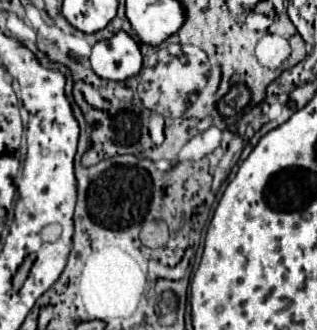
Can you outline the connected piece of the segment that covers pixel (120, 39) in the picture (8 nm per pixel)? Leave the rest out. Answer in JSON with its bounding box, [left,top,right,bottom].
[91,30,143,80]

